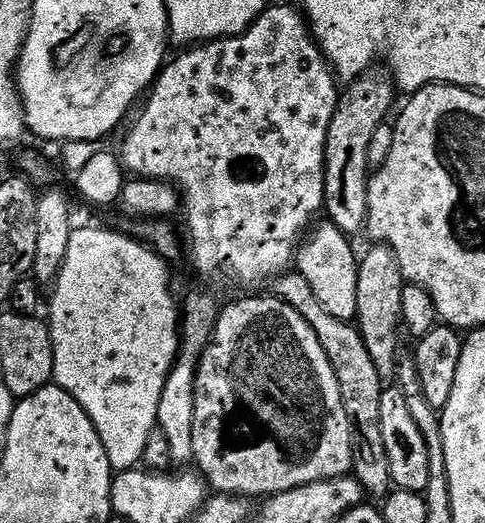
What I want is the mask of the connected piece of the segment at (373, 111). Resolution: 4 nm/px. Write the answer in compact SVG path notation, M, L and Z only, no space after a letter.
M372 65L359 74L356 79L346 80L347 87L338 92L333 109L333 117L329 117L329 129L325 133L325 149L323 150L323 206L327 211L326 218L337 229L341 229L348 237L355 237L358 231L364 230L367 221L367 181L369 168L367 154L369 153L369 137L373 137L373 129L381 125L388 118L387 110L397 96L397 88L388 72Z

